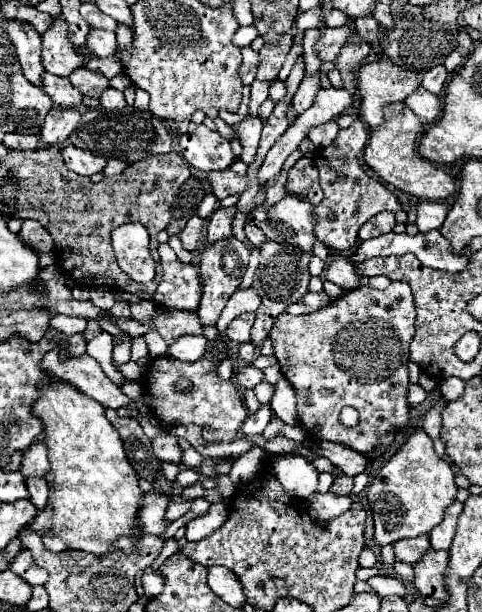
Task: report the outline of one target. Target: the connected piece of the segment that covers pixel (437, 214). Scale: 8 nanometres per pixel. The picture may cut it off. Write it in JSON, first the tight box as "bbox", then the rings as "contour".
{"bbox":[416,200,448,232],"contour":[[[422,200],[416,208],[418,212],[418,220],[416,220],[416,226],[420,232],[426,232],[426,230],[434,230],[434,228],[440,228],[446,214],[448,214],[448,204],[444,202],[432,202],[432,200]]]}

